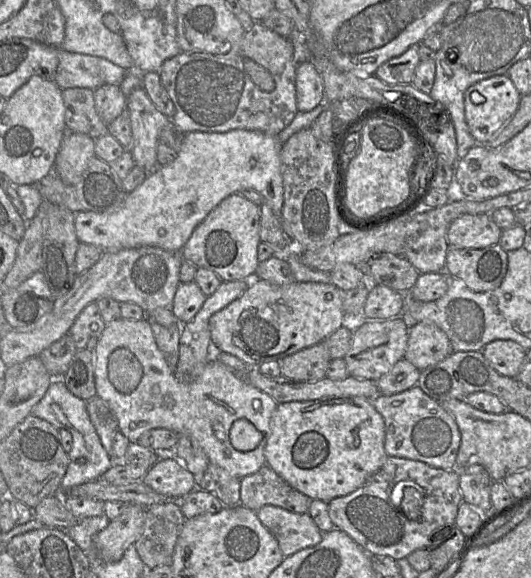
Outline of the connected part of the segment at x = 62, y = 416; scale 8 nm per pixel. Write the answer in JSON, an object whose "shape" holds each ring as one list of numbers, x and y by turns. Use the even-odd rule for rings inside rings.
{"shape":[[54,378,42,399,33,407,31,415,44,419,57,429,67,429,72,435,72,447,69,451,69,464,61,481,61,492,72,487,88,483,102,476,114,463,107,453,89,419,86,401,73,395,62,378]]}

